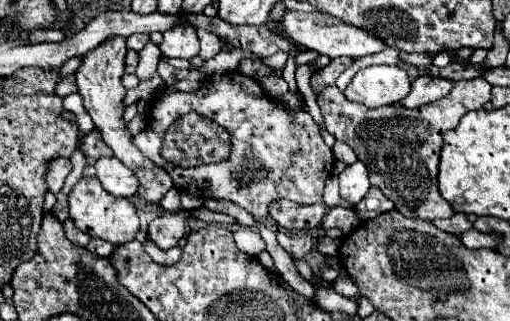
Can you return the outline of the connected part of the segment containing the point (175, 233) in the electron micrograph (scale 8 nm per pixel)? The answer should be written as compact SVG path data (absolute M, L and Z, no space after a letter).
M189 211L165 213L149 223L149 239L161 249L175 247L177 241L185 237L185 227L191 219L193 215Z

